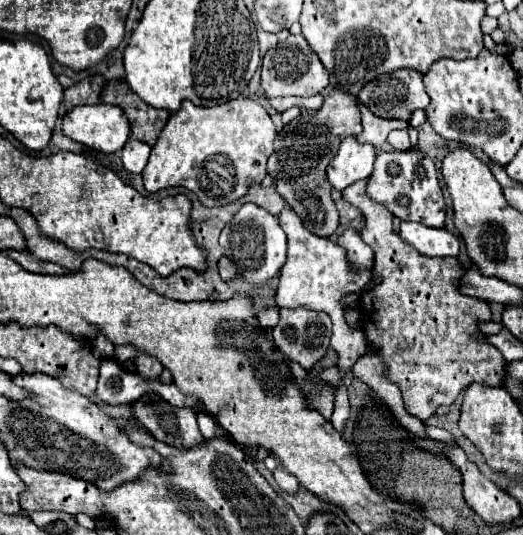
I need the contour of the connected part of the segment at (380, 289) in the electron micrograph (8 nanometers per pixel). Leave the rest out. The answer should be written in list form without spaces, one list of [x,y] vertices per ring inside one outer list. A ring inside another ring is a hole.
[[[358,180],[344,190],[344,200],[360,208],[366,216],[362,240],[370,244],[376,254],[374,274],[382,276],[382,282],[374,290],[360,296],[360,310],[366,310],[366,324],[362,328],[366,332],[370,348],[384,358],[390,380],[400,386],[408,412],[424,422],[436,412],[438,406],[450,406],[456,396],[474,382],[486,386],[502,386],[502,374],[506,374],[506,360],[492,344],[486,344],[486,336],[478,332],[478,322],[490,320],[488,302],[462,296],[458,292],[458,282],[464,272],[462,264],[452,257],[422,256],[418,254],[418,250],[414,250],[414,246],[402,242],[402,238],[392,230],[390,210],[368,198],[366,182],[368,180]]]

